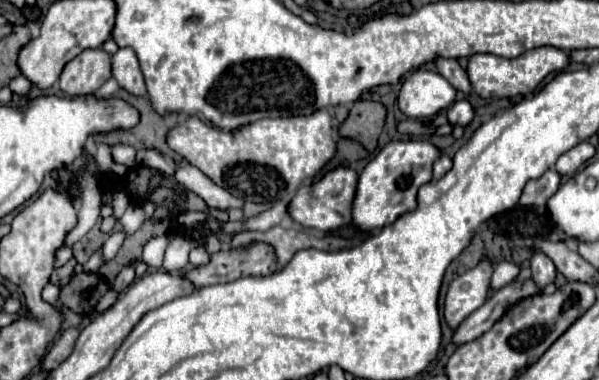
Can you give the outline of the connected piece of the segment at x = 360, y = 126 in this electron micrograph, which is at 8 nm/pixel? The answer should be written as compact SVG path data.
M359 99L349 109L347 119L339 125L339 135L359 141L371 153L377 147L383 123L385 123L385 107L371 99Z

